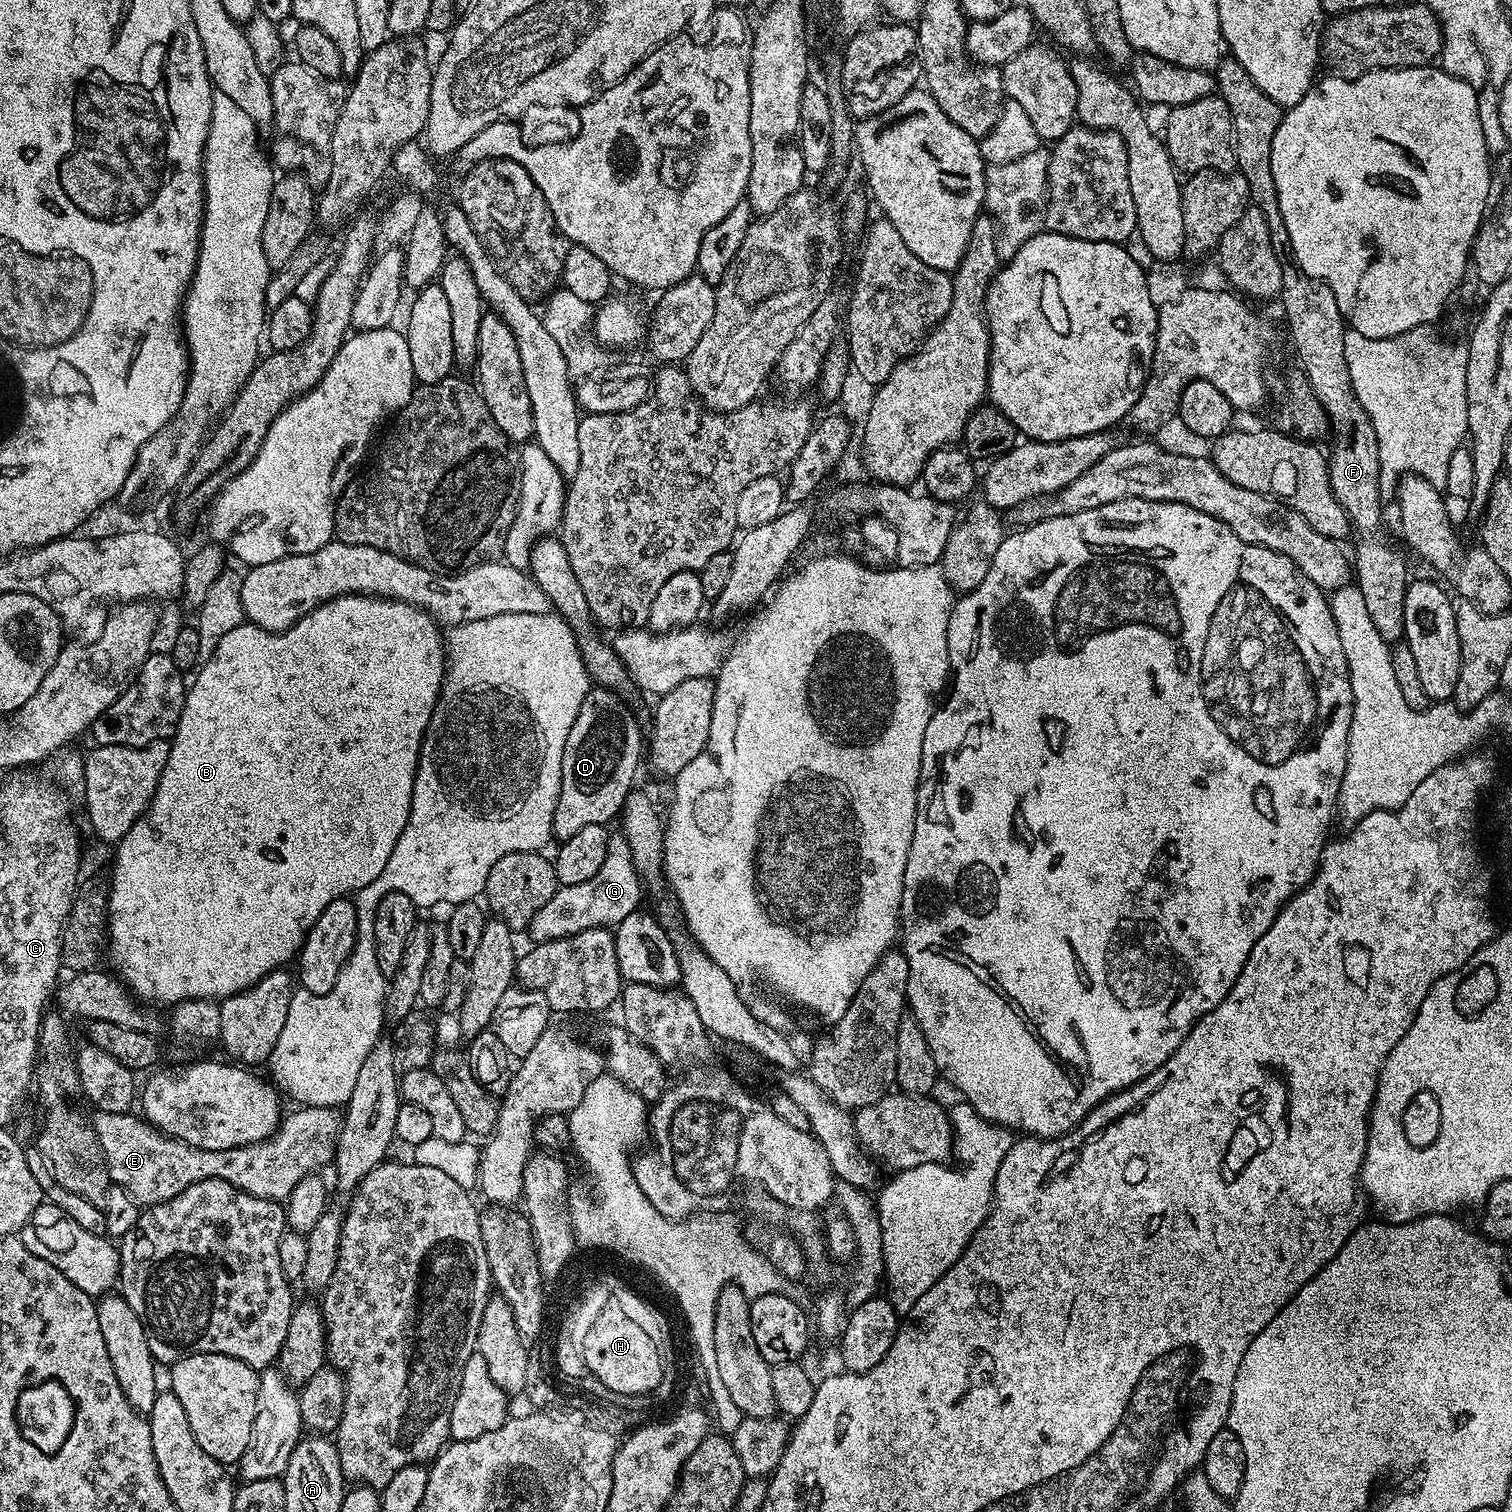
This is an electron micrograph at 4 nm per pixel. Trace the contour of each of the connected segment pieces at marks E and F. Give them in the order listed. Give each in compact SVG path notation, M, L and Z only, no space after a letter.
M300 1106L283 1117L279 1128L268 1137L256 1144L238 1146L230 1150L202 1150L190 1146L186 1142L176 1140L173 1136L167 1136L159 1128L153 1128L139 1115L132 1116L128 1112L102 1112L93 1111L90 1123L98 1142L102 1146L102 1154L108 1163L108 1177L113 1184L125 1188L140 1206L153 1204L165 1204L170 1198L182 1194L186 1186L194 1186L194 1182L202 1182L210 1178L218 1178L230 1182L236 1189L251 1196L275 1200L287 1201L290 1190L298 1186L303 1176L313 1175L323 1164L331 1165L334 1160L333 1153L336 1151L336 1139L340 1137L341 1117L330 1108L314 1108Z
M1231 58L1221 59L1214 73L1216 78L1216 92L1226 102L1232 119L1232 139L1236 146L1236 168L1246 178L1246 186L1250 186L1251 207L1259 210L1266 218L1266 226L1270 226L1270 242L1274 246L1274 254L1280 257L1282 266L1282 288L1278 297L1279 303L1284 303L1284 316L1288 319L1288 332L1292 335L1292 344L1296 347L1296 356L1300 359L1299 371L1302 373L1312 393L1324 407L1330 425L1332 436L1332 453L1327 453L1328 473L1330 474L1330 490L1334 490L1334 498L1346 510L1350 521L1351 531L1356 532L1356 560L1354 556L1354 583L1362 590L1362 598L1374 621L1378 634L1389 646L1404 640L1404 615L1406 614L1406 590L1410 583L1408 568L1400 557L1398 549L1392 545L1388 532L1384 529L1384 512L1380 509L1380 455L1378 454L1378 438L1374 434L1374 426L1362 408L1362 403L1355 396L1354 386L1351 385L1350 370L1346 368L1345 351L1343 350L1343 334L1346 329L1344 316L1338 310L1338 298L1334 298L1334 290L1326 286L1318 278L1306 274L1298 266L1298 262L1289 254L1286 222L1282 222L1282 214L1278 206L1278 190L1274 186L1274 170L1270 170L1270 148L1274 142L1274 134L1280 125L1282 109L1275 104L1258 86L1254 86L1254 78L1242 70L1238 61Z

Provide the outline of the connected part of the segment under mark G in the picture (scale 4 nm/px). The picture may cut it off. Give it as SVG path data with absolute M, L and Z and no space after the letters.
M612 834L608 838L608 853L606 854L606 862L602 862L602 870L598 870L598 874L594 874L594 878L590 878L586 882L578 882L578 886L570 886L565 884L557 887L555 894L550 898L550 902L546 902L546 906L542 906L542 910L538 910L538 914L534 914L534 918L527 926L527 935L530 934L531 938L536 942L550 942L551 940L557 940L558 938L566 938L567 936L573 936L578 934L582 930L590 930L591 928L607 928L611 929L613 926L620 924L622 918L626 918L626 914L637 911L641 907L640 904L640 888L642 888L642 881L639 873L636 872L634 862L631 861L630 846L627 845L627 840L623 834Z

